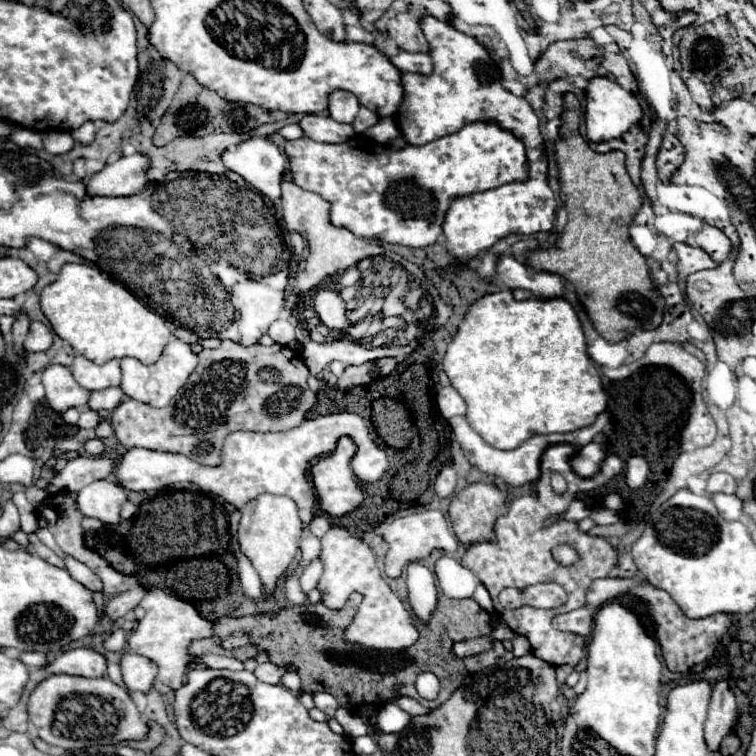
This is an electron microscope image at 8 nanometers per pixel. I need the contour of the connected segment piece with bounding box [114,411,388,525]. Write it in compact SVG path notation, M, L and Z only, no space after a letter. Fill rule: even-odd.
M336 413L324 415L316 419L304 421L300 427L282 431L282 433L250 433L250 431L234 431L226 437L222 449L222 463L220 467L204 467L182 453L168 453L168 451L152 451L152 449L128 449L120 463L114 469L118 483L128 491L150 491L162 489L170 483L188 481L196 483L204 493L218 495L232 507L244 507L248 501L258 497L260 493L276 493L288 495L298 505L300 519L308 525L312 521L312 509L316 503L312 481L310 481L310 463L316 457L328 455L336 449L336 441L348 435L356 443L356 455L352 457L352 471L362 483L378 481L386 467L388 457L384 449L374 443L364 419L356 413Z

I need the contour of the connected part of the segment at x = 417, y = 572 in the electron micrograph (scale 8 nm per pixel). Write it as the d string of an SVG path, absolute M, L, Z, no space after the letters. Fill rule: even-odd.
M410 563L406 583L408 583L408 601L414 615L422 623L428 623L438 603L438 587L434 571L430 571L420 563Z

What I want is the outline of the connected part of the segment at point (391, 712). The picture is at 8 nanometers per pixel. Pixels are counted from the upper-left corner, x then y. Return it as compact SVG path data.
M386 703L382 705L380 713L378 713L378 729L384 733L396 733L400 729L404 729L408 723L412 721L412 715L408 715L406 711L402 711L400 707Z

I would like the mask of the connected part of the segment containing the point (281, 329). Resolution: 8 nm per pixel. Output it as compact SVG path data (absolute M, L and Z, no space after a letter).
M274 321L268 329L268 335L276 341L276 343L282 343L282 345L288 345L290 341L296 339L296 333L294 333L294 327L288 323L288 321Z

